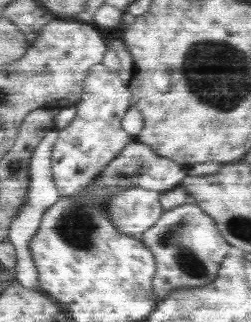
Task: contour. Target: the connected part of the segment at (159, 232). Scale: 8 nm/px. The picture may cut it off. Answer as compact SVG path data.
M193 201L164 210L153 226L141 233L139 240L145 248L150 248L156 262L152 289L158 300L166 299L179 287L202 287L212 283L222 260L231 250L215 221Z

